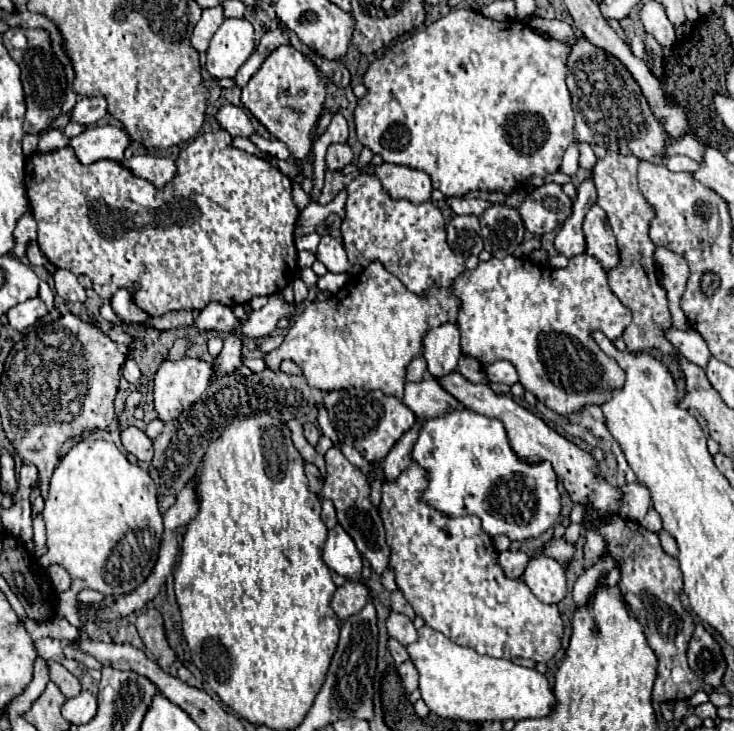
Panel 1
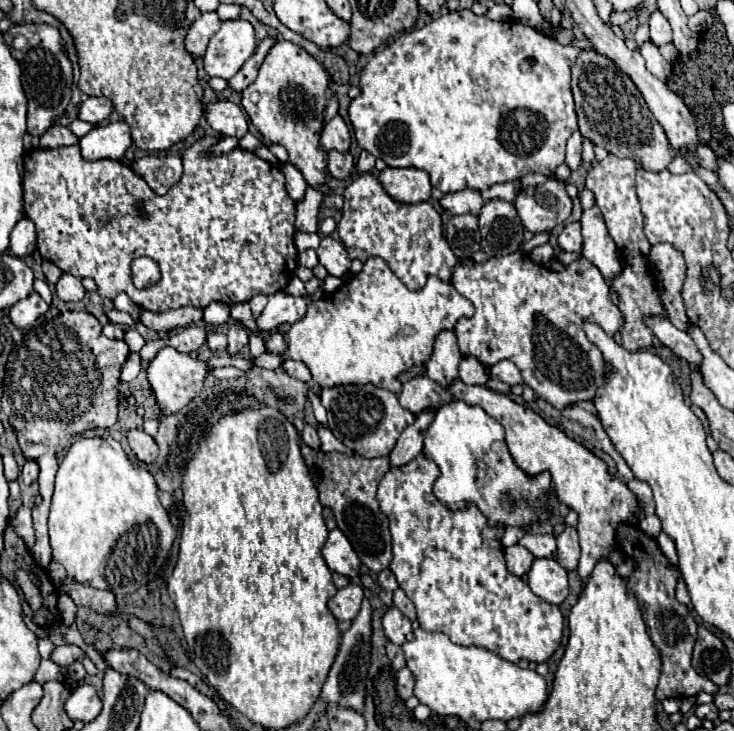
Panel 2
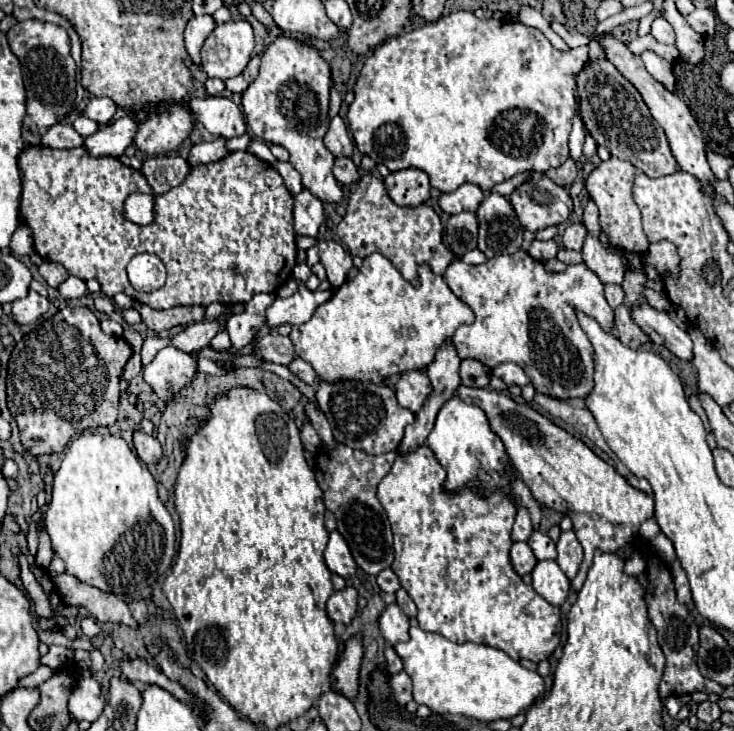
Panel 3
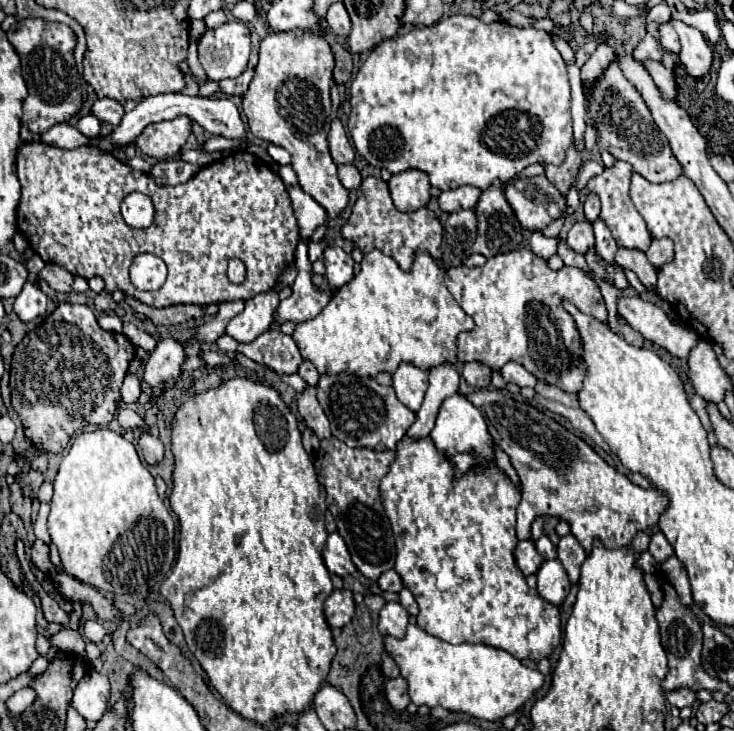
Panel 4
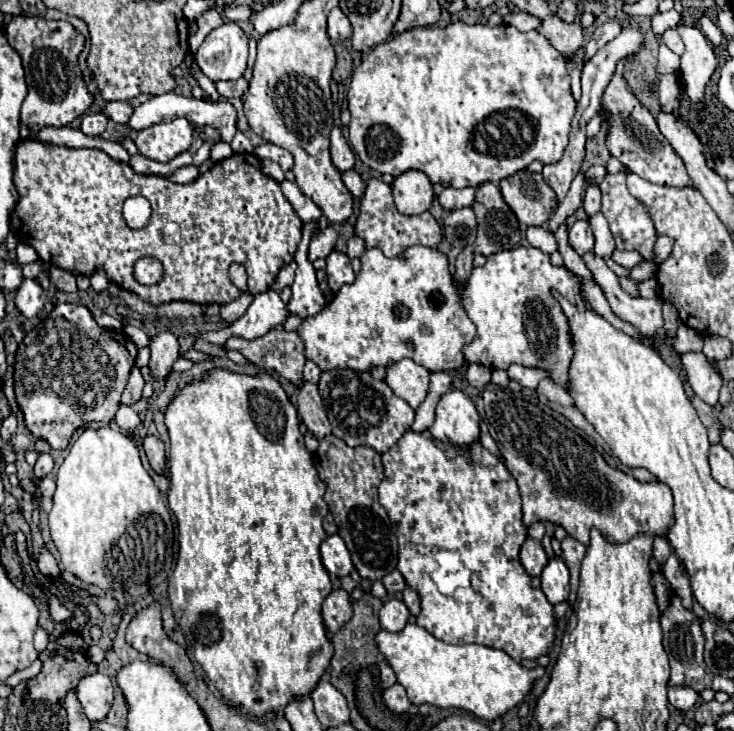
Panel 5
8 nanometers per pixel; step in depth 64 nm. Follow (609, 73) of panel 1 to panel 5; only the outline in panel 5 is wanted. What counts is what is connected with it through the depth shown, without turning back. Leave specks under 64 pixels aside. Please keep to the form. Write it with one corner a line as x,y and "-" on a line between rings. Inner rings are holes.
616,64
616,72
604,90
604,100
602,100
602,110
600,114
604,116
608,124
608,134
606,134
606,148
614,158
618,158
630,172
642,176
644,180
652,184
662,184
662,186
688,186
692,184
690,176
686,174
684,162
680,156
676,156
674,148
668,144
668,140
662,136
662,132
656,126
654,116
650,110
636,98
634,90
624,78
624,64

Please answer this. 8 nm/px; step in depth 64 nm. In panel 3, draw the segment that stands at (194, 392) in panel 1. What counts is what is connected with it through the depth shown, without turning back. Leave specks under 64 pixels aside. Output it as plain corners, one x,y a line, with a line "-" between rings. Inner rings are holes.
162,348
156,358
144,366
144,380
152,386
158,398
172,402
184,386
188,386
198,372
198,362
178,348

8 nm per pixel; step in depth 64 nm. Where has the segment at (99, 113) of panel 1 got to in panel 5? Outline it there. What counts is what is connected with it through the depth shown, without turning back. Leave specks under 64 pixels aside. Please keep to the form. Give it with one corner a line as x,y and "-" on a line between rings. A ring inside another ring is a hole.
106,102
102,108
102,114
116,124
126,124
132,114
132,106
128,102

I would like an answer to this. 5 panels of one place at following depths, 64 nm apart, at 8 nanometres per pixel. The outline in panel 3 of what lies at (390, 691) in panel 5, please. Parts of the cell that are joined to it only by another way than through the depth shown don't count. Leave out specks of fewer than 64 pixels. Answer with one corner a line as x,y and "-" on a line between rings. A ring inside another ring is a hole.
404,670
398,672
396,676
392,676
390,688
392,688
394,698
396,698
398,704
406,706
412,700
412,680
410,680
410,676

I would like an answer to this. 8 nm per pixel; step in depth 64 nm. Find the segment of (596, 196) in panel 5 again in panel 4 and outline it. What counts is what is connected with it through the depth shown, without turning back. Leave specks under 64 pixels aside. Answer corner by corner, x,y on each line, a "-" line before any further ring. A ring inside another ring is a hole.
588,194
586,202
584,202
584,214
586,214
586,220
590,224
598,218
598,214
600,214
600,200
598,200
596,194

